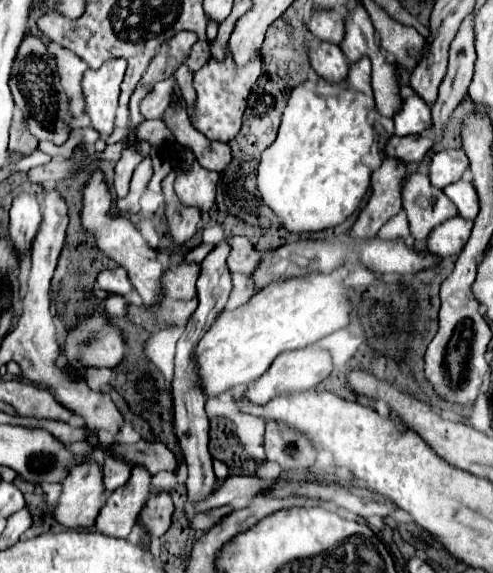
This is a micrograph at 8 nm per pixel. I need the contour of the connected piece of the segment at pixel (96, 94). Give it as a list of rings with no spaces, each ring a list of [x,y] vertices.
[[[110,59],[98,71],[88,69],[82,79],[86,95],[86,115],[94,129],[106,139],[114,129],[120,83],[126,71],[126,59]]]

